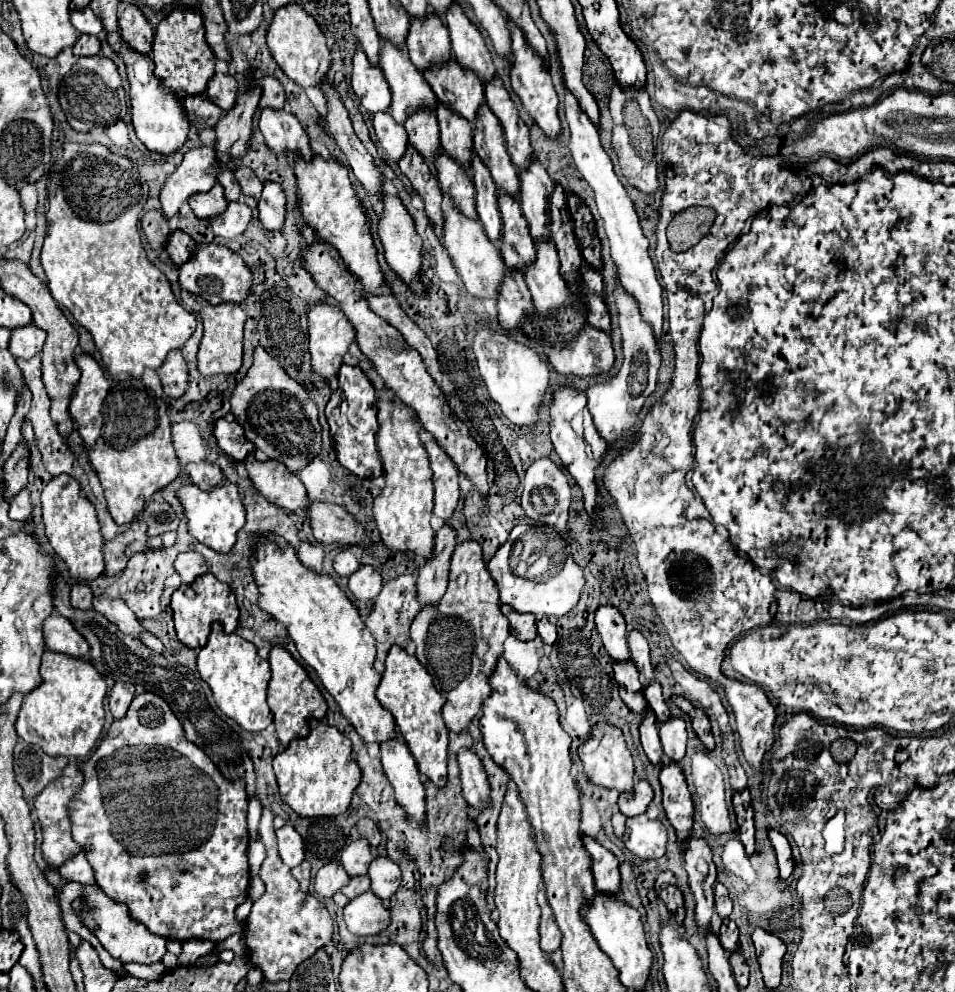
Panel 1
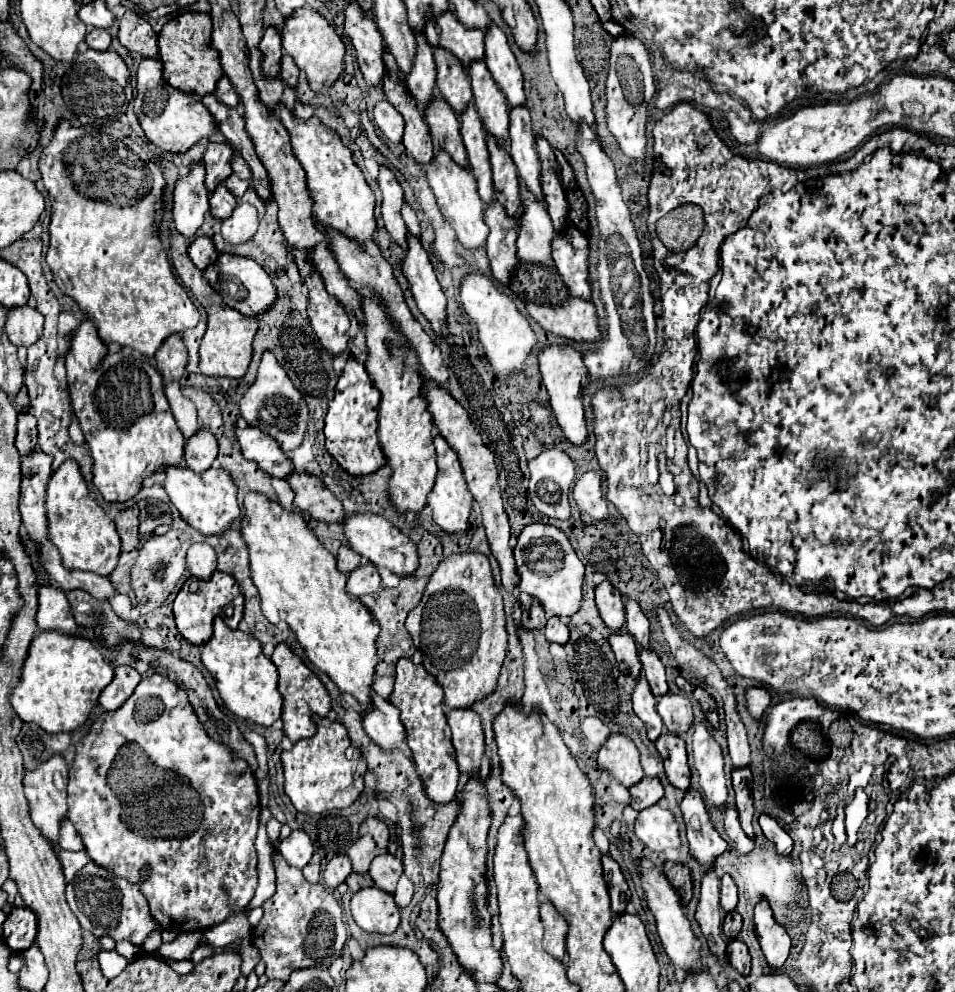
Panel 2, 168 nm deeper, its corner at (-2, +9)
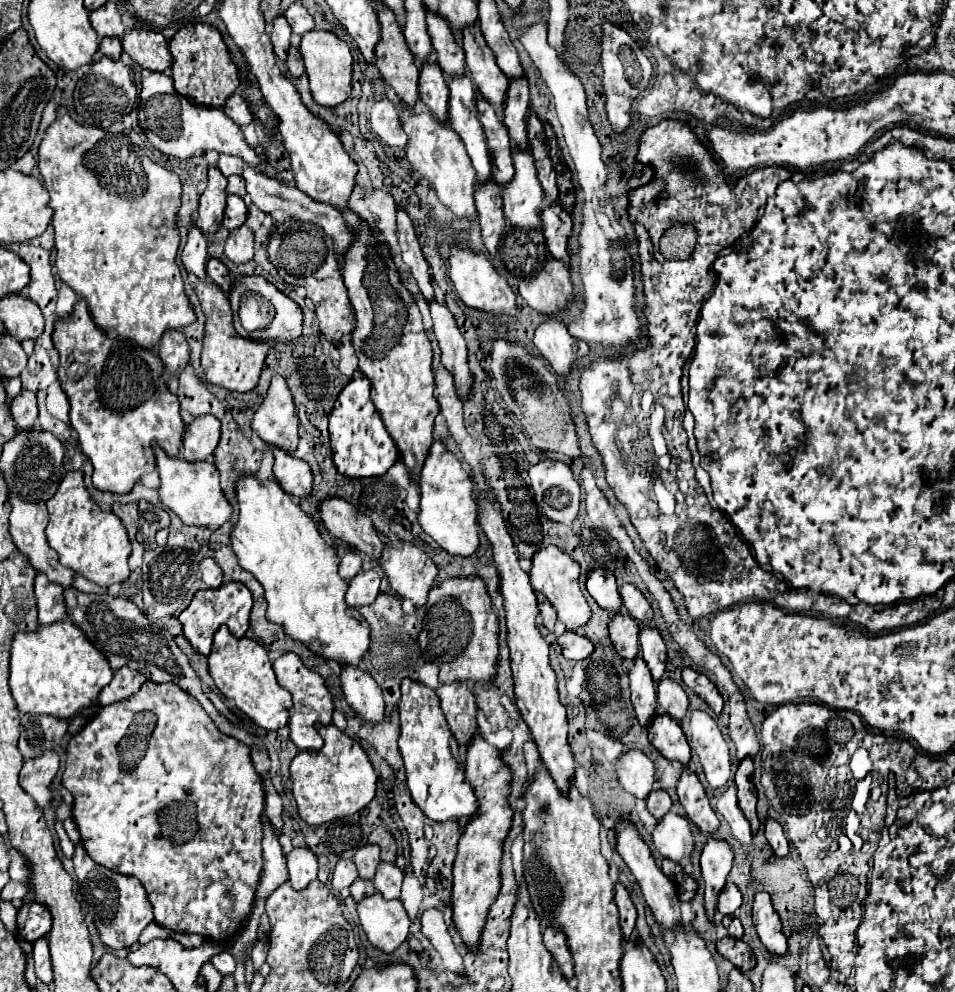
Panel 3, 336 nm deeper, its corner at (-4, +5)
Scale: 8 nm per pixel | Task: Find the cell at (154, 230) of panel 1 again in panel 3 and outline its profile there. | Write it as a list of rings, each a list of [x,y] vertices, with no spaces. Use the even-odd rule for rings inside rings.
[[[198,280],[196,286],[198,300],[202,304],[202,312],[206,316],[206,330],[202,338],[202,368],[204,376],[210,384],[222,386],[232,392],[250,392],[258,386],[258,378],[264,366],[264,360],[268,356],[268,350],[264,350],[264,344],[258,346],[258,342],[244,340],[238,336],[238,332],[232,326],[232,310],[230,310],[230,300],[228,296],[214,284],[208,284],[204,280]]]

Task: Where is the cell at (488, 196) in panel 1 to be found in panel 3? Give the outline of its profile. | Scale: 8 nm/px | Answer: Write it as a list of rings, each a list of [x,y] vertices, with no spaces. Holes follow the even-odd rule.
[[[464,74],[460,76],[460,80],[448,80],[448,88],[450,88],[448,122],[466,144],[466,150],[476,168],[478,180],[486,182],[492,174],[492,168],[490,168],[490,156],[486,150],[486,136],[478,120],[478,110],[474,102],[474,84],[470,76]]]

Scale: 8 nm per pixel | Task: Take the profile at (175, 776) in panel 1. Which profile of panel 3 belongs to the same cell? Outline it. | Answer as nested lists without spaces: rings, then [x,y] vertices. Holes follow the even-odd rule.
[[[148,680],[140,692],[136,692],[130,698],[124,698],[116,704],[110,704],[108,708],[100,708],[98,714],[88,720],[88,724],[72,736],[68,744],[68,760],[66,760],[66,770],[62,774],[62,784],[70,788],[74,794],[74,822],[78,824],[80,836],[82,836],[82,846],[86,852],[96,860],[98,864],[120,872],[120,874],[130,874],[136,876],[142,886],[148,892],[148,900],[152,902],[154,908],[154,920],[156,924],[176,930],[176,932],[192,932],[200,934],[208,940],[214,940],[222,946],[228,946],[224,942],[234,940],[234,936],[242,930],[244,922],[250,916],[252,904],[254,904],[254,892],[260,880],[262,872],[262,810],[264,810],[264,788],[262,788],[262,778],[254,770],[254,764],[250,760],[250,748],[242,744],[236,738],[224,736],[210,716],[204,712],[200,702],[184,692],[180,686],[166,682],[166,684],[156,684]]]

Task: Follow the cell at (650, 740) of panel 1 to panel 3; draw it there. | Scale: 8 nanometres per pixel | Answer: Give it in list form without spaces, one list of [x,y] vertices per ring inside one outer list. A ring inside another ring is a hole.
[[[640,654],[636,656],[636,662],[632,662],[630,668],[630,692],[638,720],[644,728],[648,728],[656,712],[656,682],[652,680],[648,666],[644,664]]]

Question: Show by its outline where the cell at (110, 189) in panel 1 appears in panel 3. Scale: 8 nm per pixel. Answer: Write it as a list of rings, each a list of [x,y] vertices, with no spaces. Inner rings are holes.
[[[64,106],[56,110],[56,120],[46,128],[46,136],[40,142],[38,168],[54,210],[52,226],[56,230],[58,276],[88,302],[96,326],[114,330],[118,336],[148,350],[160,342],[166,330],[190,326],[196,316],[176,264],[180,246],[176,214],[182,194],[178,174],[136,152],[136,146],[126,134],[112,134],[96,126],[78,124]]]

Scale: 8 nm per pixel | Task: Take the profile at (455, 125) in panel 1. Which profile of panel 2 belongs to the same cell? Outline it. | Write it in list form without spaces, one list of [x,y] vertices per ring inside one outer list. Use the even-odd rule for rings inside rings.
[[[436,50],[436,88],[440,92],[440,98],[446,100],[446,104],[454,110],[456,116],[460,116],[468,104],[474,100],[470,90],[470,78],[456,56],[452,56],[446,50]]]

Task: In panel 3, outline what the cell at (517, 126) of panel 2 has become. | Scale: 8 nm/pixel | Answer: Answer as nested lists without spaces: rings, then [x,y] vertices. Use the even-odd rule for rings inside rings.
[[[526,76],[520,78],[510,78],[508,84],[508,96],[504,102],[504,112],[502,112],[502,122],[506,124],[512,142],[528,150],[528,138],[526,138],[526,116],[530,112],[530,100],[528,100],[528,80]]]

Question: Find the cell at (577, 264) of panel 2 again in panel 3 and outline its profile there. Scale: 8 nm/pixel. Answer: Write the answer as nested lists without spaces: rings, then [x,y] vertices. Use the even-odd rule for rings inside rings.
[[[544,204],[540,210],[540,220],[542,220],[542,234],[546,238],[546,248],[550,254],[564,264],[570,264],[570,254],[566,250],[568,246],[568,236],[572,230],[572,218],[570,214],[562,208],[562,204]]]

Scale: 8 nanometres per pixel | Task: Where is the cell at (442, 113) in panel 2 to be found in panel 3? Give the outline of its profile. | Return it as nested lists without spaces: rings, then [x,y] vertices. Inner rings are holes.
[[[424,62],[420,66],[418,92],[422,102],[438,120],[444,120],[448,116],[448,82],[438,64]]]

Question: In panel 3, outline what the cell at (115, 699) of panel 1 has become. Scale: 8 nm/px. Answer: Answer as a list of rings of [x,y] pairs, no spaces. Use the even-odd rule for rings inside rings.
[[[124,666],[118,672],[114,672],[112,682],[100,692],[98,700],[100,700],[102,706],[108,706],[108,704],[118,702],[118,700],[124,700],[124,698],[136,694],[146,680],[148,678],[140,670],[132,670],[132,668]]]

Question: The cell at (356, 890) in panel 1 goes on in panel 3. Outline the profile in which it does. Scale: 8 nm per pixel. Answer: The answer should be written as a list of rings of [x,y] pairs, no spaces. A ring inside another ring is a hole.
[[[358,878],[358,880],[354,880],[354,884],[350,886],[350,894],[352,894],[352,898],[358,902],[358,900],[362,900],[362,898],[366,898],[366,896],[372,896],[376,892],[376,888],[374,888],[374,882],[372,880],[362,880],[362,878]]]

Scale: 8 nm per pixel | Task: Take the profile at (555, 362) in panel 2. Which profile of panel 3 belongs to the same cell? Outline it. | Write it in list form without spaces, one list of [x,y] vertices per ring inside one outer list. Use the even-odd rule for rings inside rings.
[[[546,320],[534,332],[534,346],[548,360],[558,376],[568,376],[574,358],[582,358],[588,352],[588,344],[576,340],[562,320]]]

